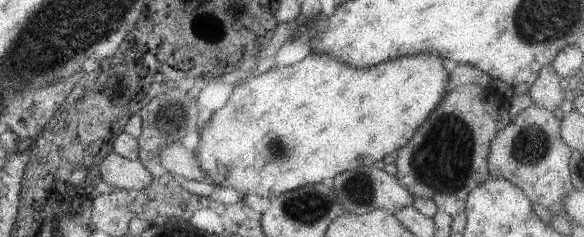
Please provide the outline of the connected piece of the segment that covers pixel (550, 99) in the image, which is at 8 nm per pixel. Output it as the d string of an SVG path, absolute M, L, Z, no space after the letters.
M551 66L539 69L537 78L528 89L528 94L533 105L539 105L545 110L553 111L559 108L563 100L563 90L559 85L559 76L551 70Z

